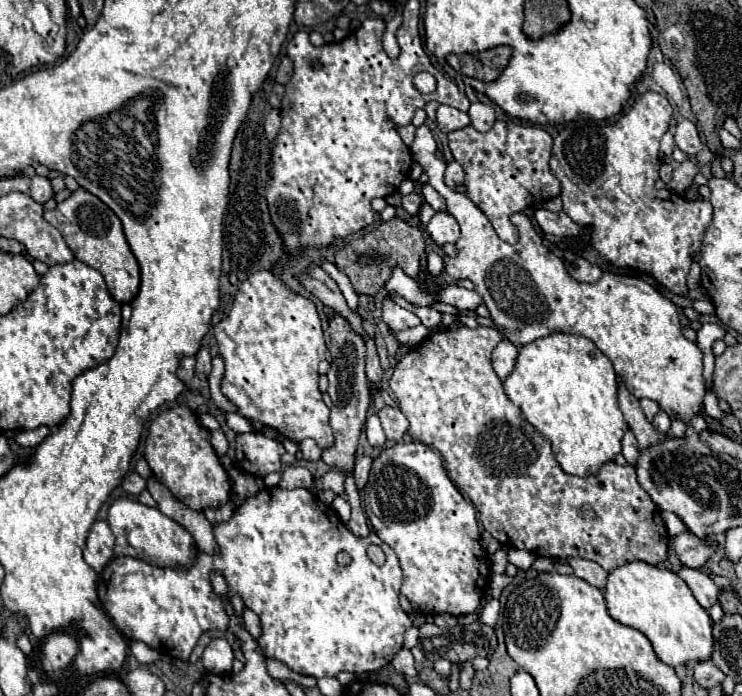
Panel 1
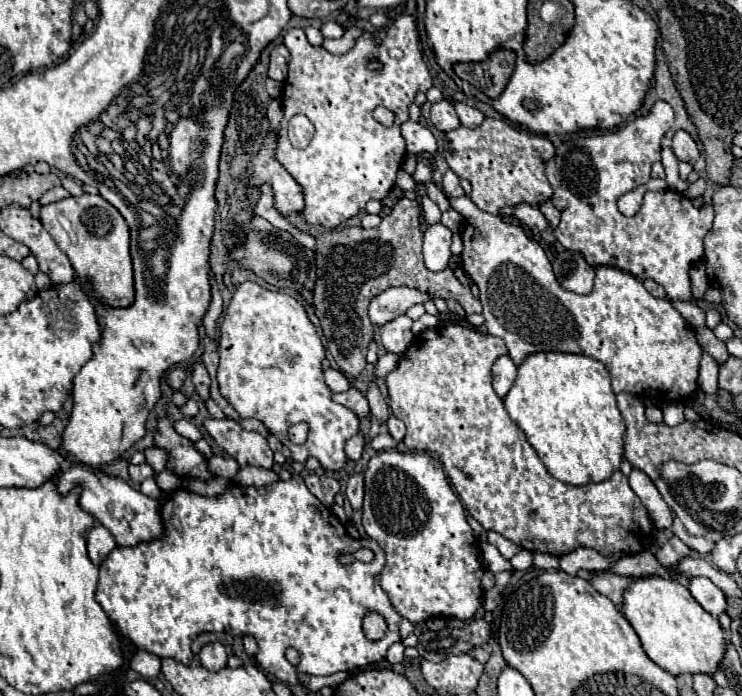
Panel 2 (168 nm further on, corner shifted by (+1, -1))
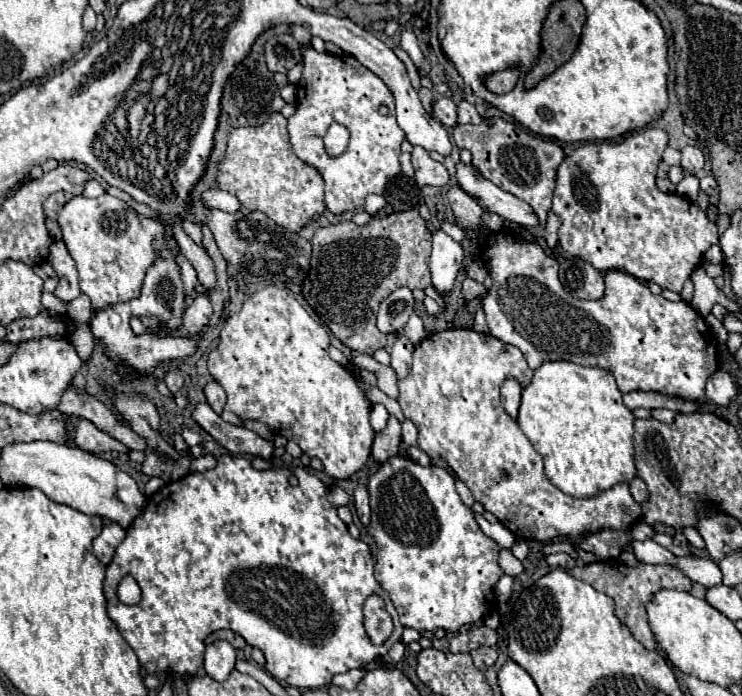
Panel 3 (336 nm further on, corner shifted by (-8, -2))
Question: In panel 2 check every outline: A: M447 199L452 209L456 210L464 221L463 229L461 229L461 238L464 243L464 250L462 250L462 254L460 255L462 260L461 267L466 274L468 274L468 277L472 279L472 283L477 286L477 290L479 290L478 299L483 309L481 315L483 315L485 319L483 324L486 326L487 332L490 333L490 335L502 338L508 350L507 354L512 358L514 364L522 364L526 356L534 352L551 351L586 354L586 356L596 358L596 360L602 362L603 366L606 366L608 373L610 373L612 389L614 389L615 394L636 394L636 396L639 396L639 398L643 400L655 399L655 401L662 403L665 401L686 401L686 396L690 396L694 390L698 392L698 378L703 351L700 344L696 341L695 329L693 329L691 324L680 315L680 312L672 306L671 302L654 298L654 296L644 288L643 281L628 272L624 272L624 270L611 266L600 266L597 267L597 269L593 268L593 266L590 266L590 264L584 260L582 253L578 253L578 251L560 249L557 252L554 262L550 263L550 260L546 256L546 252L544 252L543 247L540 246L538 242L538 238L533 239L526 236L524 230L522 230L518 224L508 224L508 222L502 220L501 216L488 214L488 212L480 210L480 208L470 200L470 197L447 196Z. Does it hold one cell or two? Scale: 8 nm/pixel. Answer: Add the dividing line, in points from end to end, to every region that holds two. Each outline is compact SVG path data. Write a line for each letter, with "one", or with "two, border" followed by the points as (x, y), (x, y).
A: two, border (553, 263), (555, 277), (567, 289), (576, 293), (586, 294), (591, 290), (595, 269)

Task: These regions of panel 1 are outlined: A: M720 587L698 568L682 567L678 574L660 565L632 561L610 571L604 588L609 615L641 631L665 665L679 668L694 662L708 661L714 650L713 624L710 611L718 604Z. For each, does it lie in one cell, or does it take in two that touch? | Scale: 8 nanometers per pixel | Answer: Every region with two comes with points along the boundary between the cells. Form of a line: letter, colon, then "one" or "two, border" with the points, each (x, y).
A: two, border (678, 574), (690, 590), (692, 596), (707, 611)

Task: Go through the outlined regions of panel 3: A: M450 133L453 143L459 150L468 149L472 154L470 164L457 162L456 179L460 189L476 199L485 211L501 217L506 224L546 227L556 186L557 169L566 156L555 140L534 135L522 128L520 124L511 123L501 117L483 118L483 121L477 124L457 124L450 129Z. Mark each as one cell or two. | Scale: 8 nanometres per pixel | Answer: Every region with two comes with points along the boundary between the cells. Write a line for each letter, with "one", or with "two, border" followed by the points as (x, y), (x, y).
A: two, border (470, 163), (500, 188), (523, 200), (536, 216), (538, 224)

